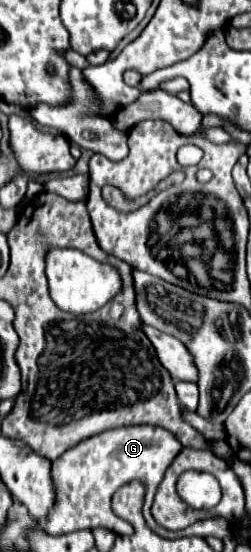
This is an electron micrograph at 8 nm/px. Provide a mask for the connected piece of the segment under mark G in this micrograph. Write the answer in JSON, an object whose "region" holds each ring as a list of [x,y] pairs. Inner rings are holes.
{"region":[[[122,426],[106,430],[98,436],[86,438],[84,442],[66,450],[52,462],[54,482],[54,504],[46,518],[48,534],[68,534],[84,528],[108,528],[114,534],[130,534],[132,524],[114,514],[112,496],[118,488],[128,482],[144,482],[146,494],[154,494],[166,468],[174,456],[182,450],[182,444],[160,426]]]}

